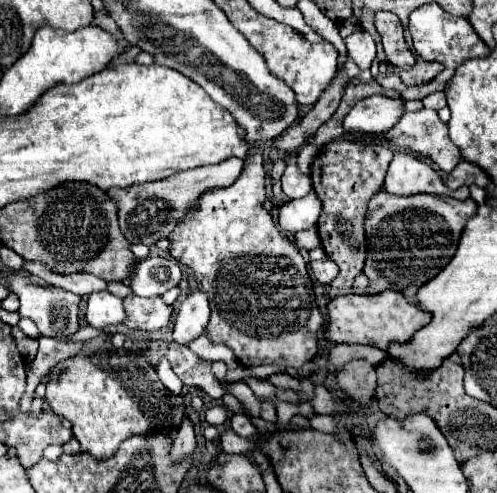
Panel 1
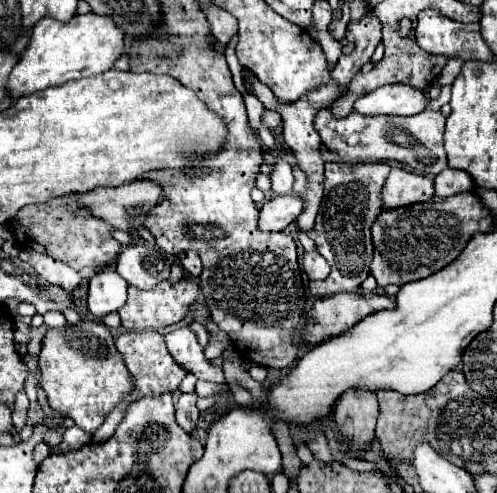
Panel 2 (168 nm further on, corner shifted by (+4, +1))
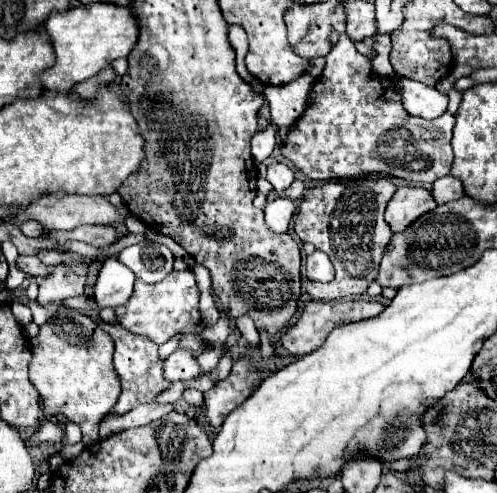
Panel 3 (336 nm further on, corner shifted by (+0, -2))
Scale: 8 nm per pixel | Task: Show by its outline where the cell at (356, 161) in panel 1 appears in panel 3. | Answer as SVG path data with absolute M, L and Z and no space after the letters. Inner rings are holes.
M390 176L326 180L306 190L294 222L296 236L302 242L312 242L318 250L326 252L336 268L336 276L332 282L306 286L308 294L314 300L338 300L346 296L358 296L368 290L370 282L374 282L384 246L392 238L392 230L384 220L384 208L394 192L396 184Z

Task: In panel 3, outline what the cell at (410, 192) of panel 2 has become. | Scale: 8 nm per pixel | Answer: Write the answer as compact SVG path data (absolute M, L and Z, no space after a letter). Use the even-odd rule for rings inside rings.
M400 186L394 192L392 200L388 202L384 218L390 224L392 232L400 232L408 224L412 224L418 216L434 208L436 208L436 202L430 190L420 188L420 186Z

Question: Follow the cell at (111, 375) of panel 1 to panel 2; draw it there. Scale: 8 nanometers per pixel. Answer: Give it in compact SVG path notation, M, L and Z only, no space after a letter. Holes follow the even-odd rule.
M82 319L76 325L68 323L64 329L48 329L42 339L38 361L38 383L44 389L50 407L70 417L88 433L94 433L104 423L106 415L116 409L132 385L130 373L126 373L126 365L122 365L122 355L114 349L114 337L100 321Z

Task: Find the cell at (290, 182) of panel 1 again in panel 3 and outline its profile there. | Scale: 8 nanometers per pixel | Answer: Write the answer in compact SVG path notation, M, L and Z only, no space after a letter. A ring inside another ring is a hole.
M282 162L268 164L266 180L274 186L274 190L278 194L284 194L284 190L294 182L294 170L288 164L282 164Z

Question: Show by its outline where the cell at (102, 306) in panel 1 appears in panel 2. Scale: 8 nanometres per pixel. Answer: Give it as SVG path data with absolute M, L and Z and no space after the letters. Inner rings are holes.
M114 265L102 267L92 279L90 279L90 291L88 291L88 311L102 319L104 315L120 309L126 303L126 289L128 283L118 275Z

